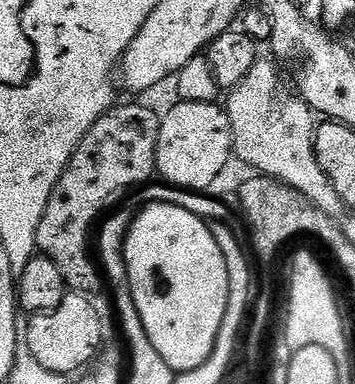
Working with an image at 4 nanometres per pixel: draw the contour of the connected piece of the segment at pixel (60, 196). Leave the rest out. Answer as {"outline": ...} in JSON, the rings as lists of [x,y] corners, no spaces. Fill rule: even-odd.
{"outline":[[[116,104],[108,109],[104,117],[97,119],[93,127],[89,127],[85,139],[81,139],[81,143],[73,151],[73,159],[69,159],[61,179],[57,179],[57,187],[53,187],[53,195],[49,195],[49,203],[45,203],[45,215],[41,215],[41,223],[37,227],[37,250],[55,264],[57,271],[61,271],[63,281],[70,292],[95,295],[98,291],[99,281],[101,285],[101,273],[92,254],[91,257],[87,254],[87,236],[90,233],[92,236],[93,226],[108,208],[106,205],[118,193],[123,193],[134,185],[146,186],[152,180],[150,177],[156,176],[155,156],[160,120],[160,114],[158,112],[155,114],[147,105]]]}

